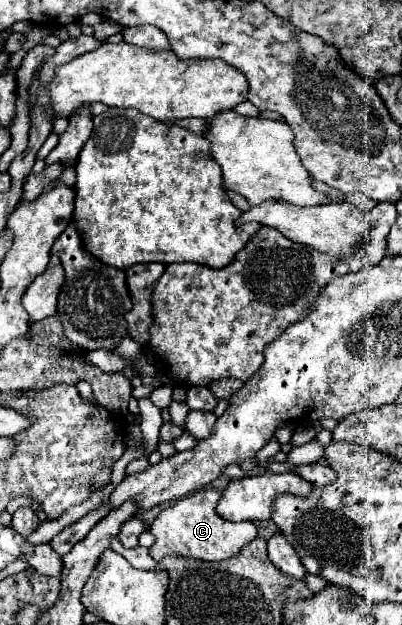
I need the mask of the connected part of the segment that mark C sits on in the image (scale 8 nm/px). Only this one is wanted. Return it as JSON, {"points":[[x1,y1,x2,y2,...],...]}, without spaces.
{"points":[[200,490,162,510,150,526,150,532,156,536,156,542,150,546,152,558,160,562,166,556,184,556,204,562,220,562,238,556,238,552,256,538,258,526,252,522,230,522,220,518,216,514,218,498,218,490]]}

